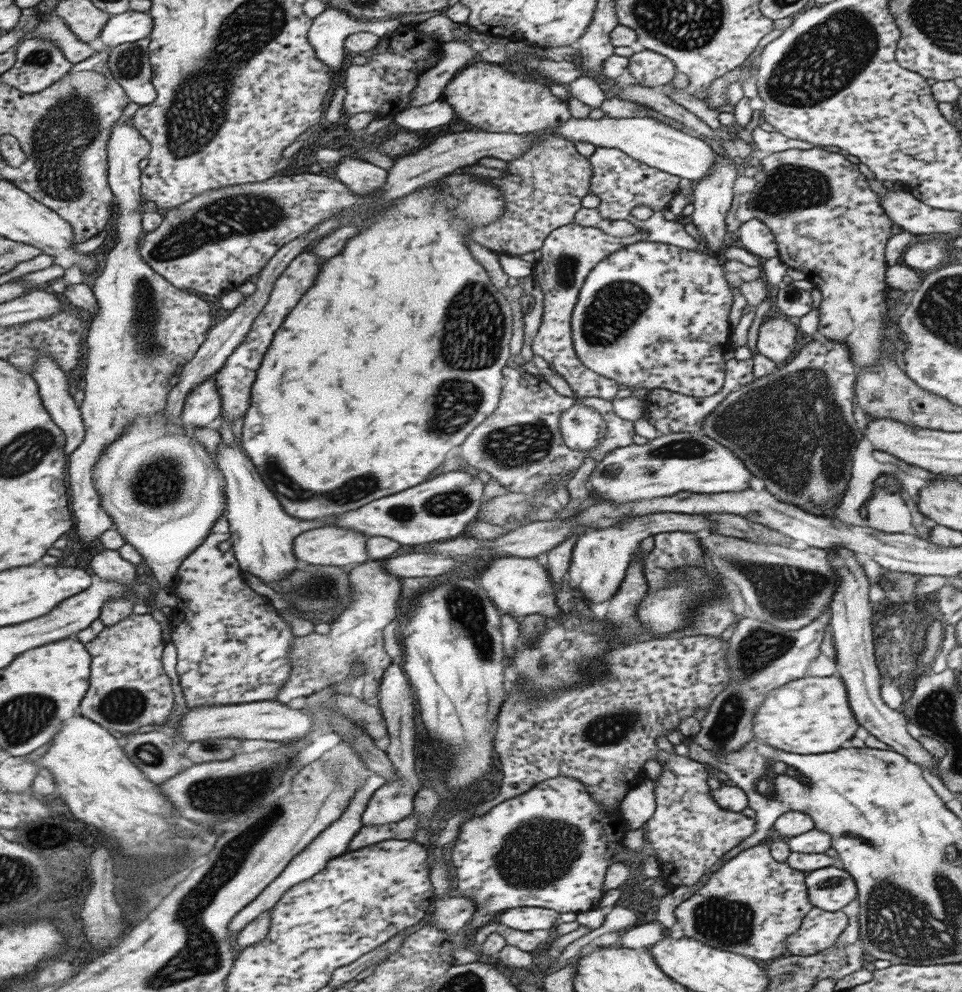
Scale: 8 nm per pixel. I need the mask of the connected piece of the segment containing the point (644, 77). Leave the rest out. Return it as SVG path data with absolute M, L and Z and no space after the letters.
M644 48L629 56L626 70L639 85L660 88L669 84L676 72L671 60Z

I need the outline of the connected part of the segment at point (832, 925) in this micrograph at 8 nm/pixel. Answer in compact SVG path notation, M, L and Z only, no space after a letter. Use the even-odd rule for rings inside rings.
M810 908L795 933L785 939L785 955L812 956L833 946L847 926L848 918L839 909L825 912Z

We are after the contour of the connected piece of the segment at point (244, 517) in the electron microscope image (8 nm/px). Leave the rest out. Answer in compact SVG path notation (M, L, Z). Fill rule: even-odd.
M220 441L213 458L224 482L223 516L228 523L230 534L228 539L231 541L231 552L238 562L238 567L269 586L273 582L279 582L300 564L292 553L293 539L299 532L319 528L323 522L321 520L303 522L287 516L278 498L267 490L255 467L251 465L251 460L247 459L237 441L231 447Z

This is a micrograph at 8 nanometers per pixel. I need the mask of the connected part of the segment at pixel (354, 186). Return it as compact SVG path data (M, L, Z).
M342 157L333 164L334 174L332 175L341 184L344 184L352 193L362 197L373 197L374 192L386 182L386 171L365 160L350 157Z

